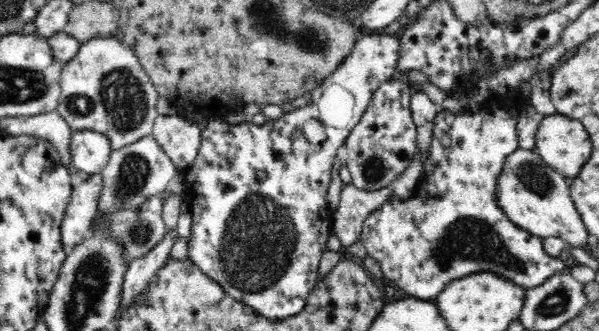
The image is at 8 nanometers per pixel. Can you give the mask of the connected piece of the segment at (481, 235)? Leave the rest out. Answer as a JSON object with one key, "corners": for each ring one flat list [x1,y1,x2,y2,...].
{"corners":[[513,107,499,108,495,114,483,109,471,115,440,110,435,116,431,156,423,166,422,178,412,196,388,200,365,220,361,241,367,255,379,262,385,281,395,283,400,295,434,300,451,280,481,271,505,276,527,290,539,287,568,268,563,258,547,253,543,239,512,224,494,199,496,178,504,160,519,148,516,133,519,115,520,109]]}

